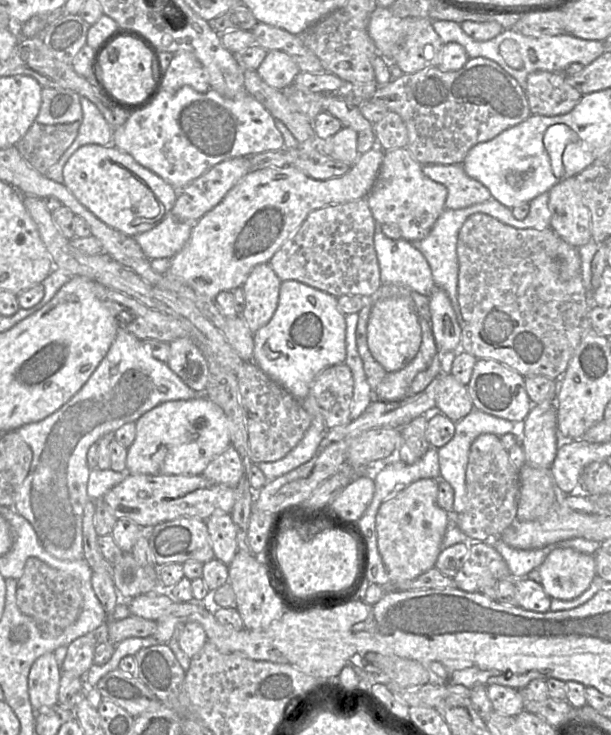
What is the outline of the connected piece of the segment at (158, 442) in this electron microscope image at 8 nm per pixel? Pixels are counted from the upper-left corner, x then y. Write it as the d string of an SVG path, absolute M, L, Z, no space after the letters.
M205 393L190 400L164 402L142 415L135 422L135 428L135 440L127 448L126 473L129 474L200 476L209 463L230 446L226 416Z

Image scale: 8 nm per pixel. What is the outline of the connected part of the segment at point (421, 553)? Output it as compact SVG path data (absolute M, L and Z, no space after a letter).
M415 481L384 501L376 515L377 547L391 582L404 584L434 568L451 515L437 504L437 481Z

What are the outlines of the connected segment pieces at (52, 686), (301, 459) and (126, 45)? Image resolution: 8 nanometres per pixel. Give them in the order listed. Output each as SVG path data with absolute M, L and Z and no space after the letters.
M55 654L40 656L32 665L28 677L28 690L35 711L58 705L61 668Z
M313 422L300 442L282 459L256 464L266 479L273 480L311 460L317 452L326 427Z
M120 37L111 43L98 60L101 71L101 84L116 98L134 105L149 102L159 88L159 80L163 78L162 69L158 69L153 50L146 44L131 37Z

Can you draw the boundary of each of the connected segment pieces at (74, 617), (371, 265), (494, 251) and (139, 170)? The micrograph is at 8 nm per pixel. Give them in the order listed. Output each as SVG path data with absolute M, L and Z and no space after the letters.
M29 558L26 561L23 575L17 580L16 597L17 605L20 611L36 622L38 628L44 636L66 636L67 645L79 637L95 631L104 622L106 622L106 613L103 606L101 611L104 611L104 614L89 613L82 595L82 586L80 580L65 572L50 567L48 564L37 558Z
M365 198L314 210L268 264L281 281L295 280L336 297L374 297L383 285L374 247L376 227Z
M475 213L467 218L459 231L456 246L459 266L457 284L458 309L456 315L461 327L459 350L469 353L477 359L495 360L515 370L524 377L544 376L559 380L563 376L583 334L591 329L588 313L592 306L591 292L583 285L581 276L568 281L564 281L560 277L557 249L558 235L551 228L543 230L516 228L484 213Z
M96 144L81 146L71 155L63 168L63 184L98 219L130 237L155 227L171 212L179 192L157 174L137 163L128 153L114 146Z

